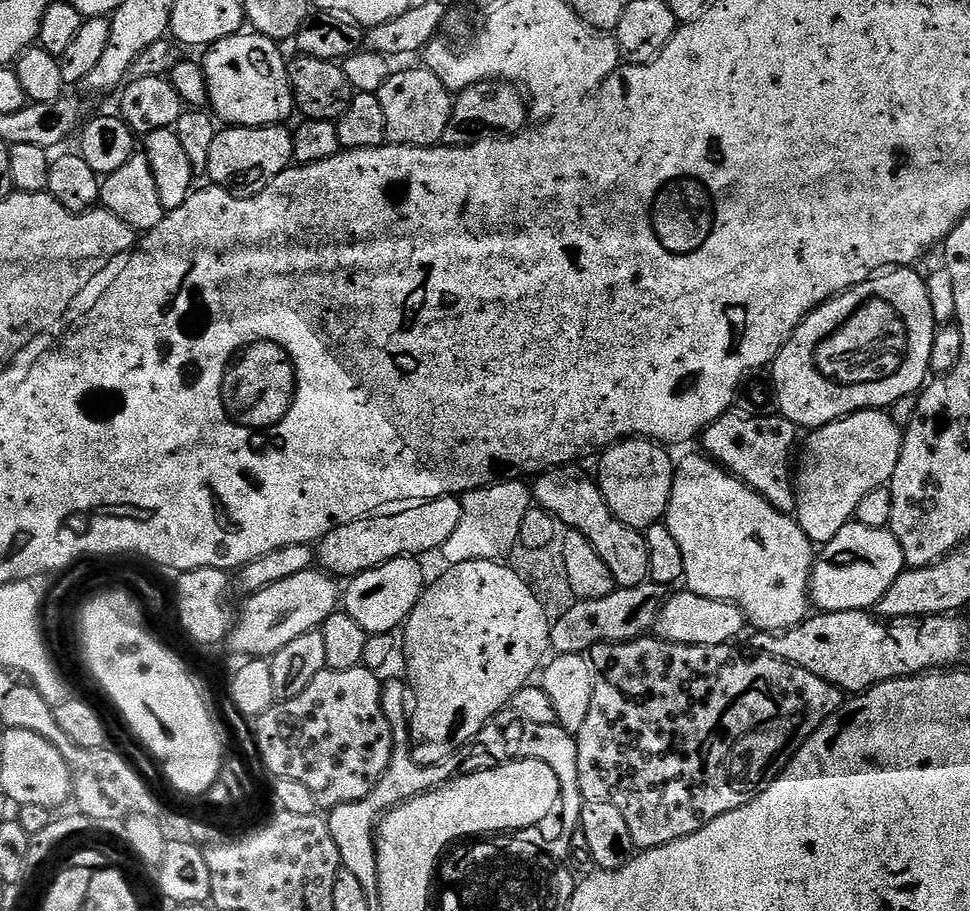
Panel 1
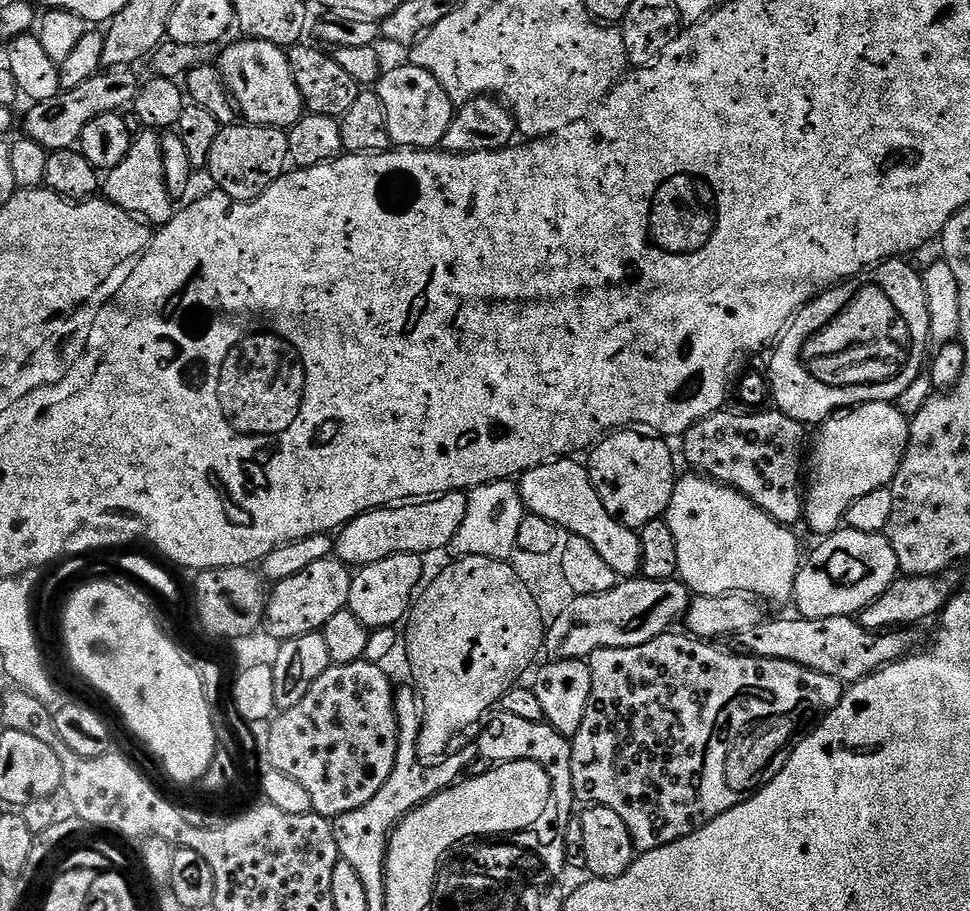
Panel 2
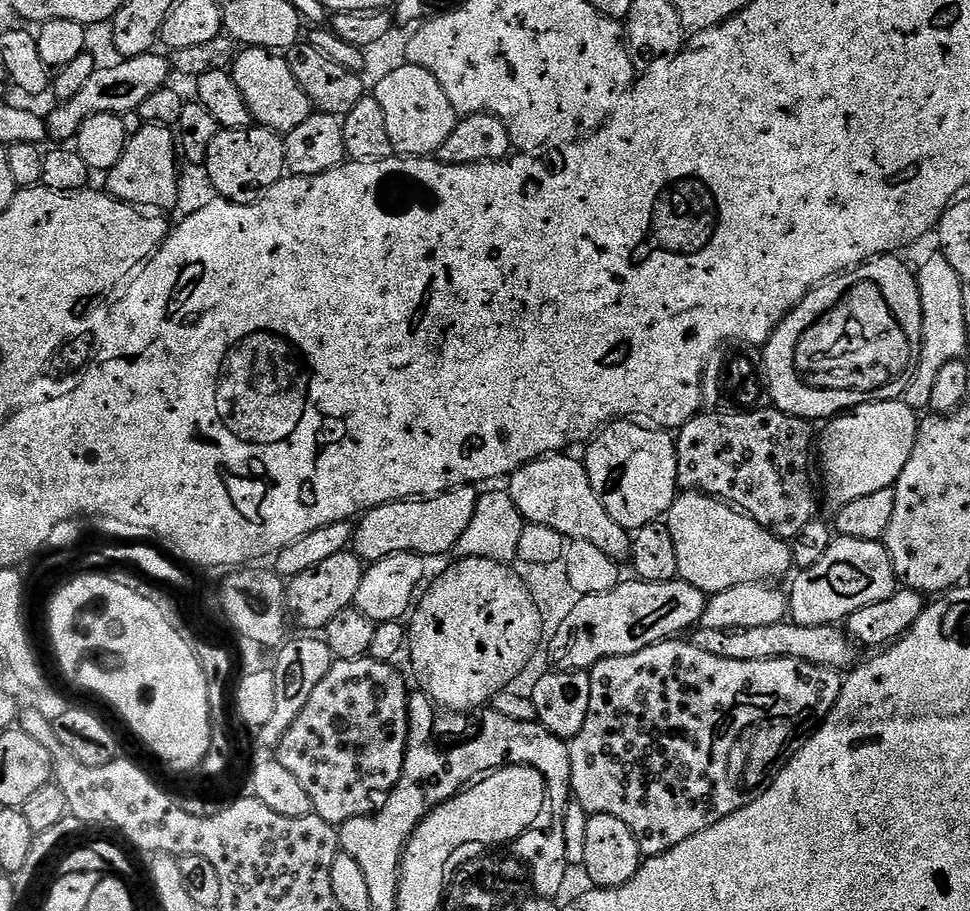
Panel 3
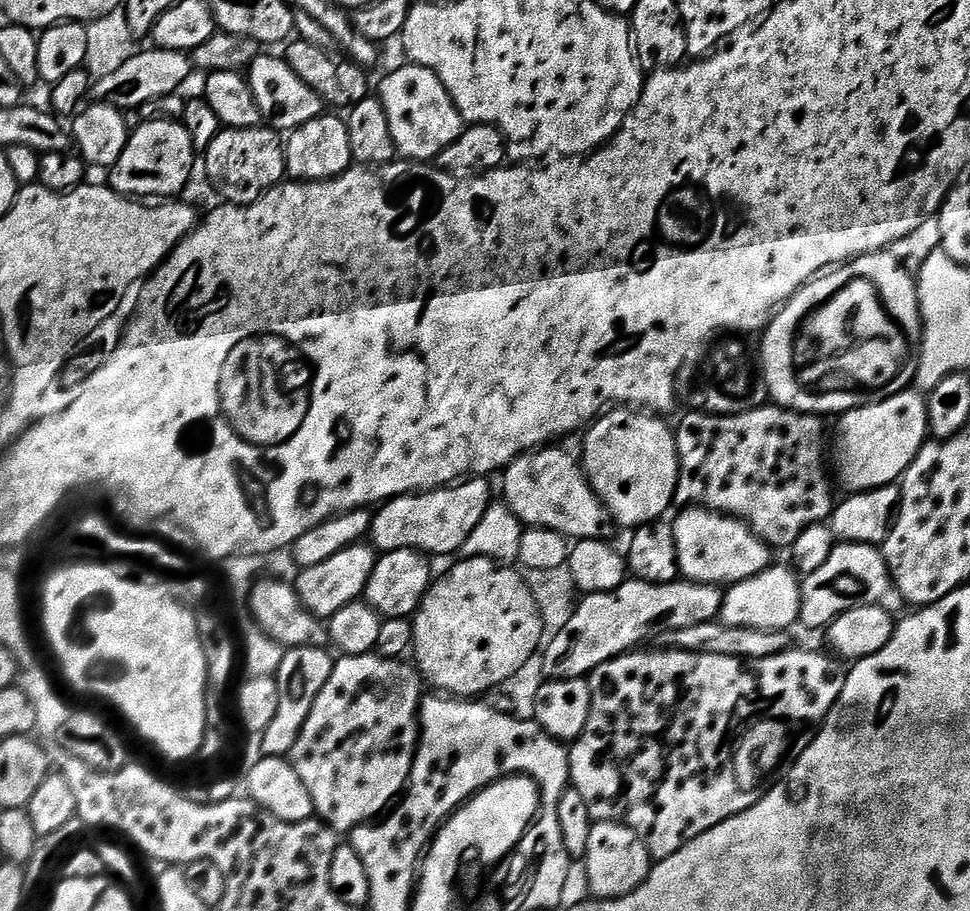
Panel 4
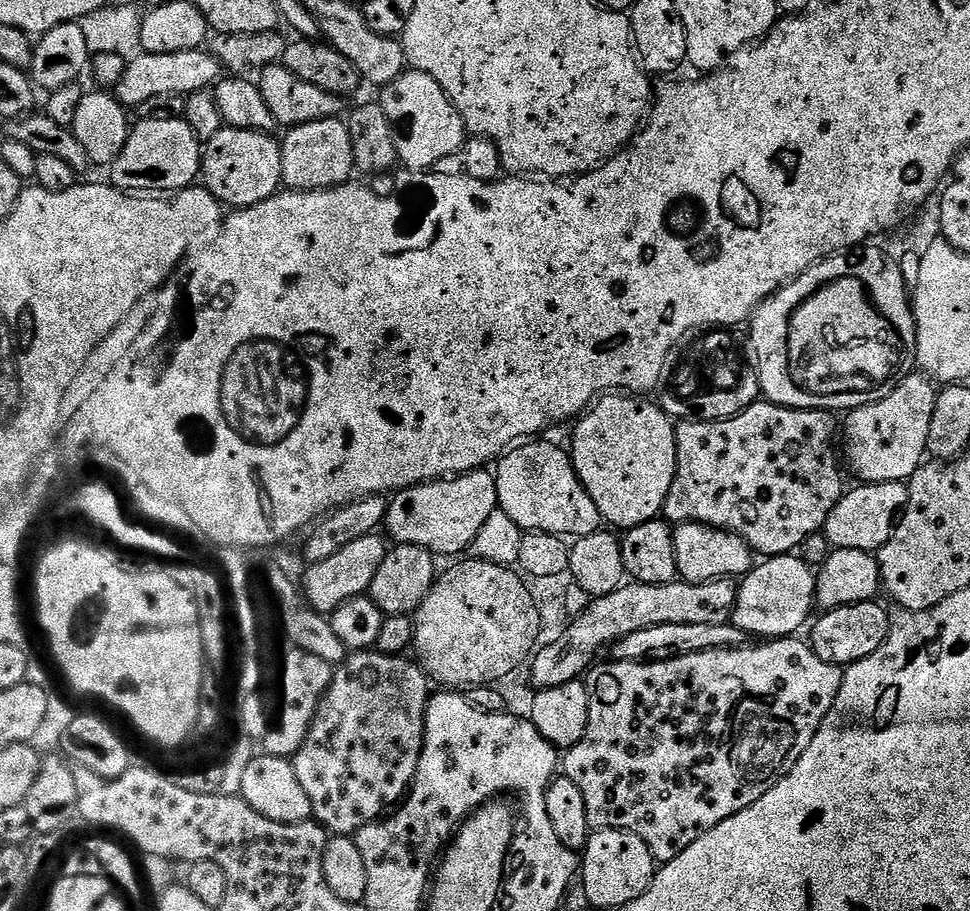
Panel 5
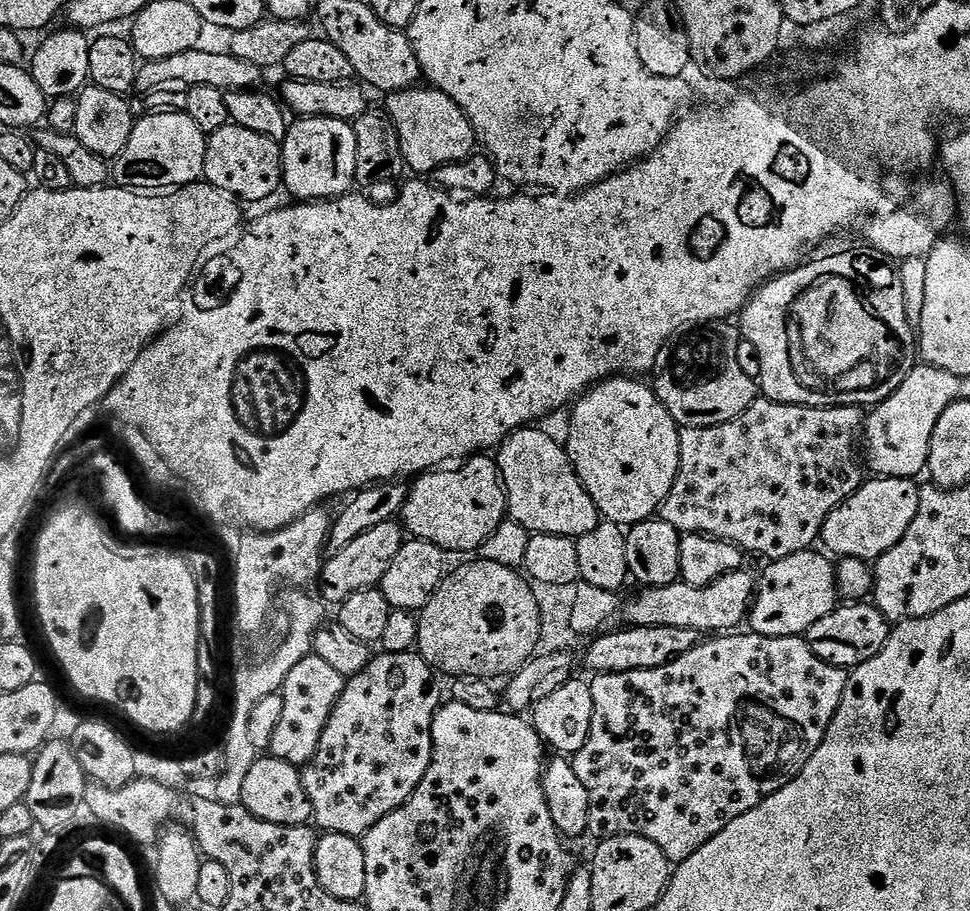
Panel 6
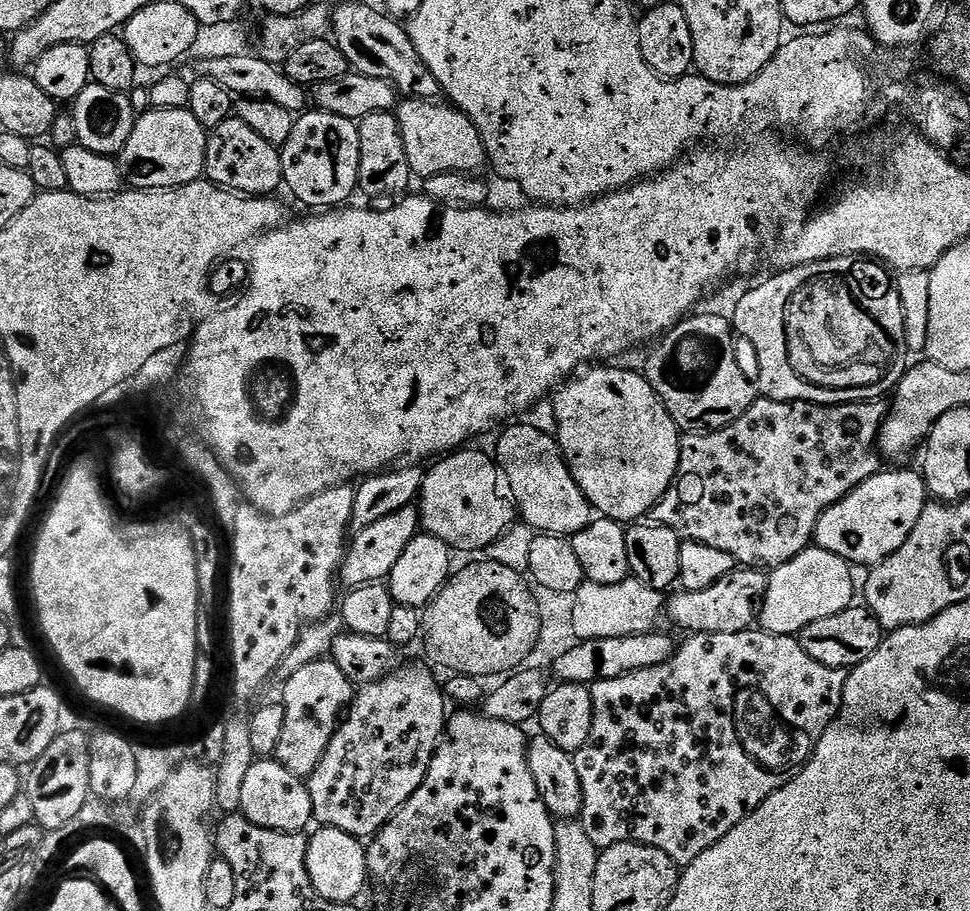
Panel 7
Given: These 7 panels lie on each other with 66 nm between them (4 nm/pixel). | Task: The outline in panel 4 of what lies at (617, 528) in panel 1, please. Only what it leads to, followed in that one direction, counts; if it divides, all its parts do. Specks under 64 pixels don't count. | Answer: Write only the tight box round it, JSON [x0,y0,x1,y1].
[503,446,606,540]

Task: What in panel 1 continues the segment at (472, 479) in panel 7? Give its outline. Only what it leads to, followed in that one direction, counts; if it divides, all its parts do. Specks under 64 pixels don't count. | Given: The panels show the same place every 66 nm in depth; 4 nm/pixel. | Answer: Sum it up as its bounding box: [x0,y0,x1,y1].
[318,496,462,578]

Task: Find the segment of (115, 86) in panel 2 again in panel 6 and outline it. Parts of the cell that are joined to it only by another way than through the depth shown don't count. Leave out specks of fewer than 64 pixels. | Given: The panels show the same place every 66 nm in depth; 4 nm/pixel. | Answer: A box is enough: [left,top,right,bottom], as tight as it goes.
[138,46,262,93]

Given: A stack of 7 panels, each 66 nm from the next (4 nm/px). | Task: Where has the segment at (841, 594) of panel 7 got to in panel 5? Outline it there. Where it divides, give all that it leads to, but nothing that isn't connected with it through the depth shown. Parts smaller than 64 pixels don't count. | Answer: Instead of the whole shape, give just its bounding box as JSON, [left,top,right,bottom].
[731,554,817,638]

